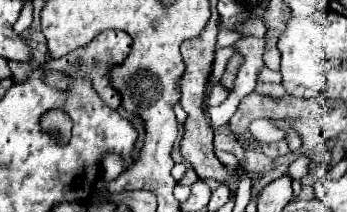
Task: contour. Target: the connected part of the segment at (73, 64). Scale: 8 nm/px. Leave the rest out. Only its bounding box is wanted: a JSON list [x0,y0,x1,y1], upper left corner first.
[44,29,132,109]

